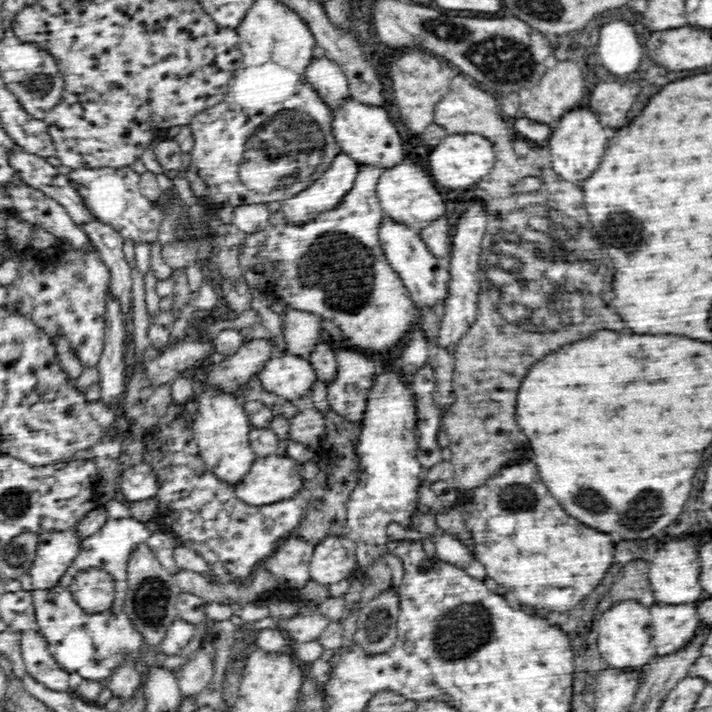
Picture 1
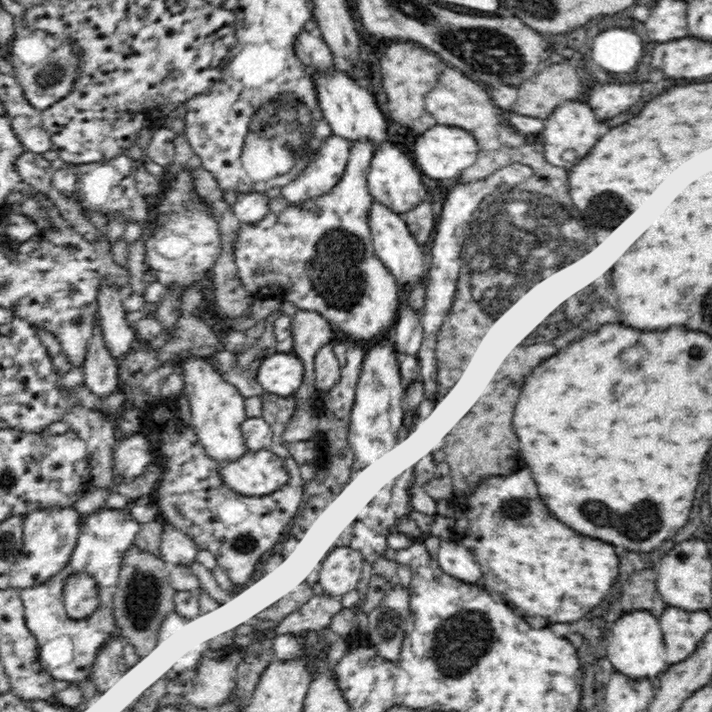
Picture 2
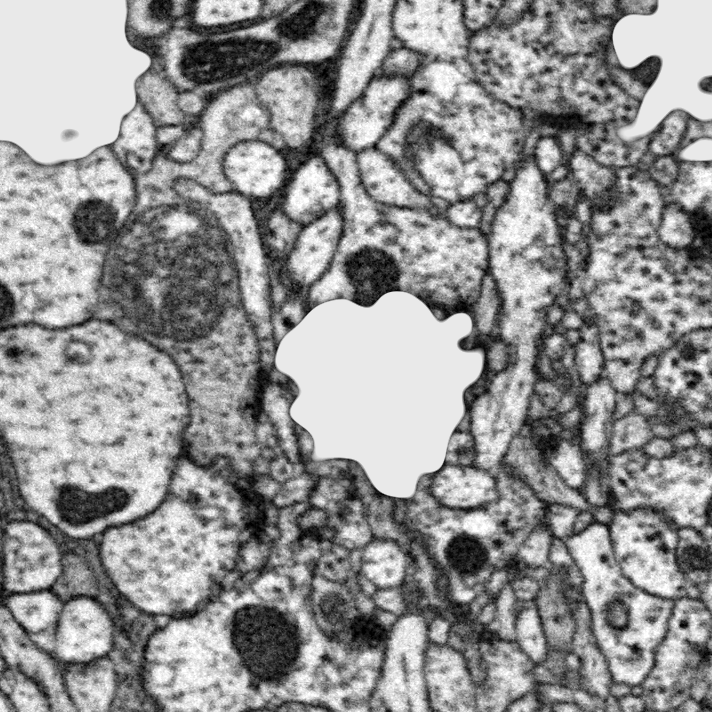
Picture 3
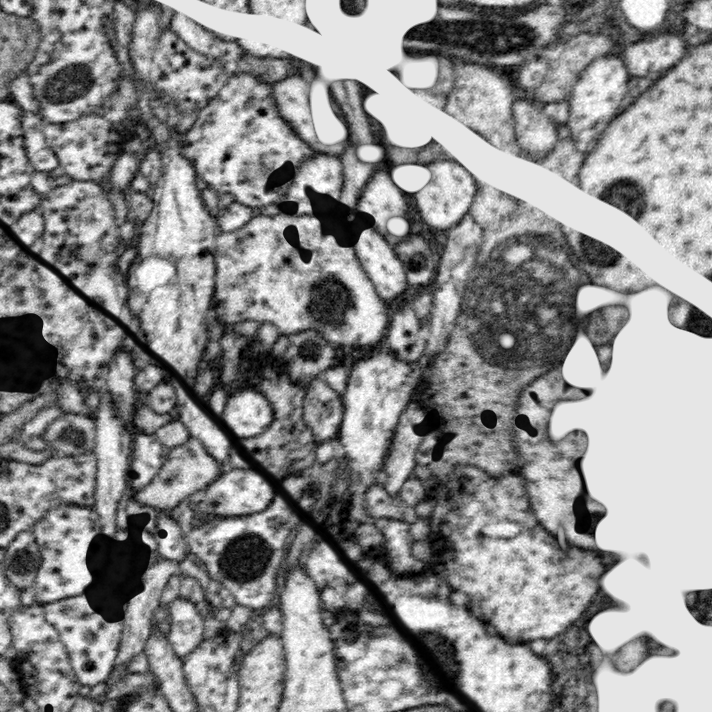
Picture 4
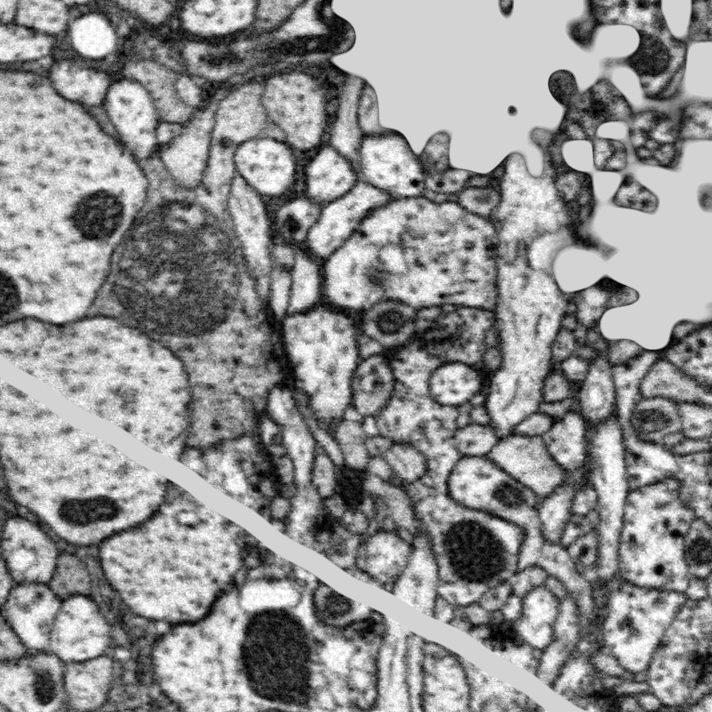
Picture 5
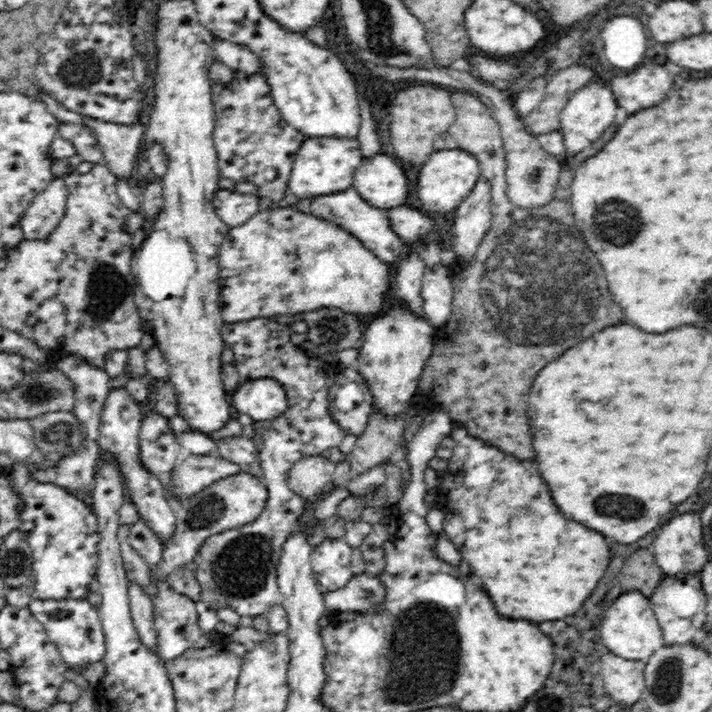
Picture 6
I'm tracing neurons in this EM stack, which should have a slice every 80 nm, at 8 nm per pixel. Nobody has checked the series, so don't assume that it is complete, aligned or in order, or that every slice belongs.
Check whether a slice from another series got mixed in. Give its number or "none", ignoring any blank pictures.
none

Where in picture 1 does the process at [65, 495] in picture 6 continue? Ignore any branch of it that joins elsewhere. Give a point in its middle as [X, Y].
[57, 548]

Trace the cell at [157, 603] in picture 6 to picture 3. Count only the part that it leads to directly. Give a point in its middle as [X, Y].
[528, 633]

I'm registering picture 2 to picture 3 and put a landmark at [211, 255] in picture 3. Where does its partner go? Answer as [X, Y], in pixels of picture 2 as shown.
[485, 239]

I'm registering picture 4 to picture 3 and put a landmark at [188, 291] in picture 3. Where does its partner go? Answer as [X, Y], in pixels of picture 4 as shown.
[509, 321]

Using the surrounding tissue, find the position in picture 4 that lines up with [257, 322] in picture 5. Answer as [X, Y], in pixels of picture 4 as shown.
[445, 358]

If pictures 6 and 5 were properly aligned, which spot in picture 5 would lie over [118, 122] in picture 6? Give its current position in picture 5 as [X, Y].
[601, 109]

